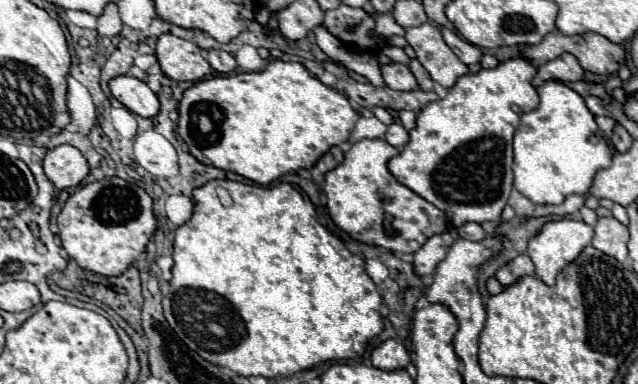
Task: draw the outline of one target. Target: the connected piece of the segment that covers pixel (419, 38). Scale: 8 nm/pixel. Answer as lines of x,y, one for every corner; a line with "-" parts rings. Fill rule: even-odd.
424,23
420,27
406,29
406,41
416,51
416,59
430,73
432,81
450,89
460,75
468,73
468,67
450,51
442,41
436,25

